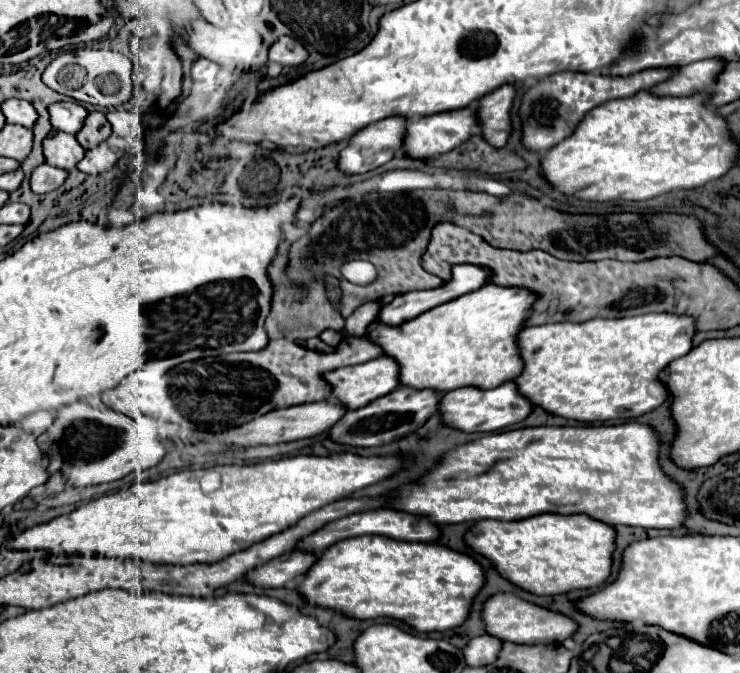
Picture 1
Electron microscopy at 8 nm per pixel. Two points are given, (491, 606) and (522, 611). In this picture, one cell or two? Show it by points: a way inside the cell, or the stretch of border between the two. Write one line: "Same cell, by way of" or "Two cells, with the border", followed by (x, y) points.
Same cell, by way of (508, 602)

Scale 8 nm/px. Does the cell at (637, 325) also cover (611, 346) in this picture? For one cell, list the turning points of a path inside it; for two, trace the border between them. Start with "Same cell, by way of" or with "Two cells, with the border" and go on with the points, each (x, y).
Same cell, by way of (621, 323), (619, 348)

